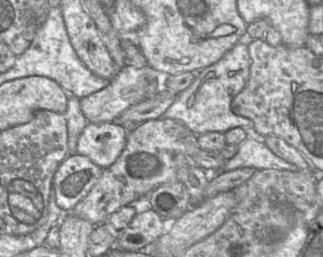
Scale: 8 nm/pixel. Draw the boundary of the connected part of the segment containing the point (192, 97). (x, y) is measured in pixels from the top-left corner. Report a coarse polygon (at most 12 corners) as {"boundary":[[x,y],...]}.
{"boundary":[[243,39],[197,72],[162,117],[196,135],[253,125],[231,110],[249,80]]}

